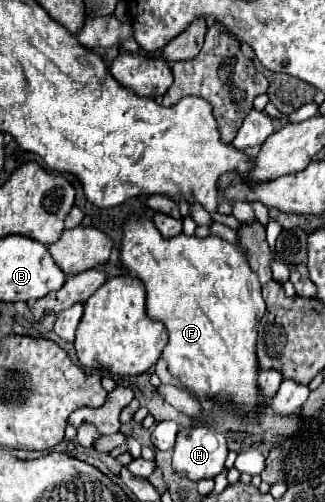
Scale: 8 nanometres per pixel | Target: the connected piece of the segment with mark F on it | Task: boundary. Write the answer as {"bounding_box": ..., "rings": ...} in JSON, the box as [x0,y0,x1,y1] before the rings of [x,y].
{"bounding_box":[119,214,273,420],"rings":[[[131,214],[123,224],[119,258],[123,266],[129,272],[135,272],[135,276],[145,284],[149,320],[163,322],[169,334],[169,342],[161,358],[167,362],[167,370],[179,386],[189,390],[197,400],[219,402],[239,420],[249,420],[251,412],[261,414],[271,406],[273,398],[265,396],[257,384],[259,360],[255,354],[257,324],[265,314],[265,302],[255,272],[251,272],[247,260],[243,260],[243,254],[235,244],[229,244],[219,236],[197,238],[177,234],[173,238],[163,238],[151,218]]]}

